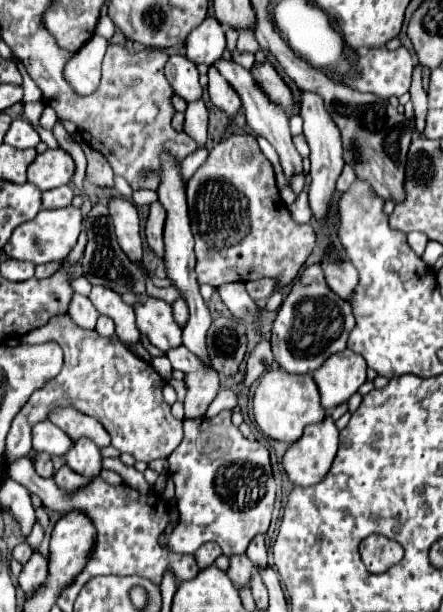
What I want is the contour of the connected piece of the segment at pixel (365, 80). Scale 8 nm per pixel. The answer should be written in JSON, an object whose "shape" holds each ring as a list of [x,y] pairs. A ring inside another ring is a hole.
{"shape":[[[405,46],[397,50],[371,48],[367,56],[357,60],[357,68],[359,74],[353,78],[343,78],[343,84],[387,100],[391,96],[399,98],[409,90],[414,63]]]}

